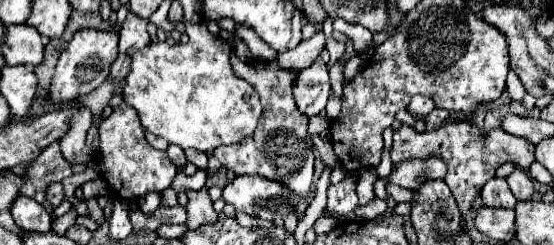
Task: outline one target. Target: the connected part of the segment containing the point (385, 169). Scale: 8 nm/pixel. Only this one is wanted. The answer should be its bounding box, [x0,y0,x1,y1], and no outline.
[377,127,393,179]

